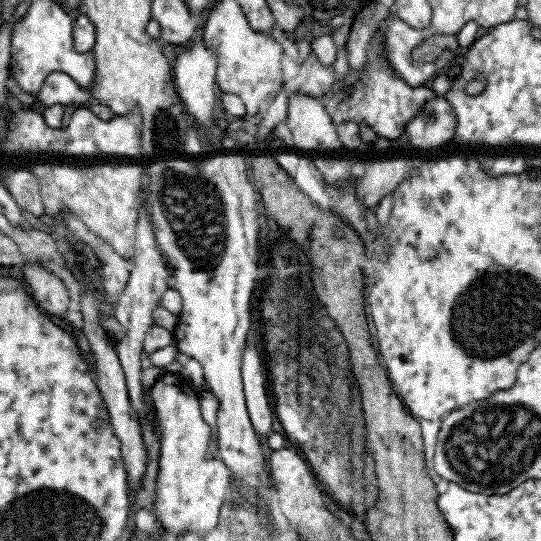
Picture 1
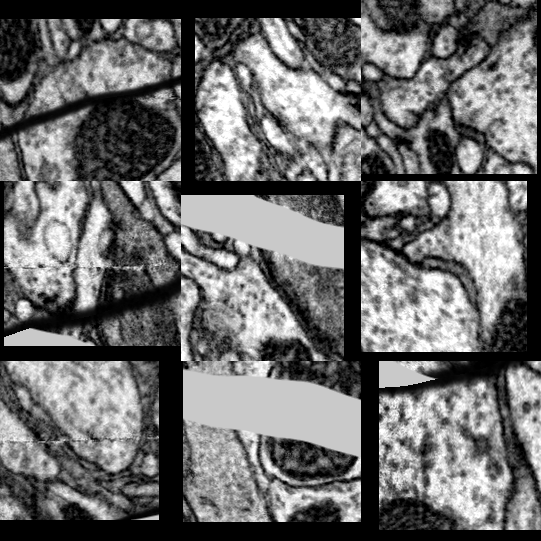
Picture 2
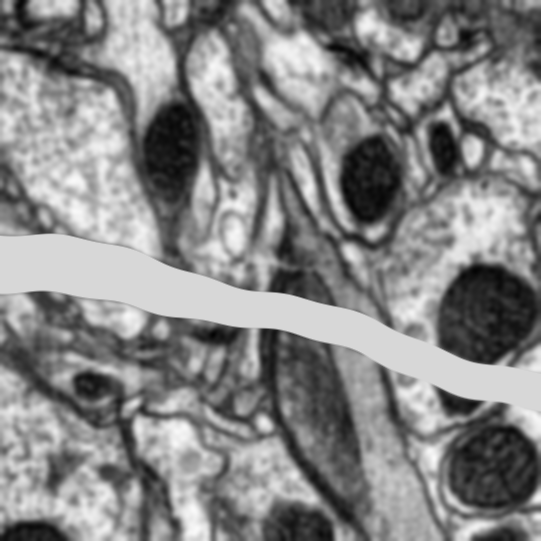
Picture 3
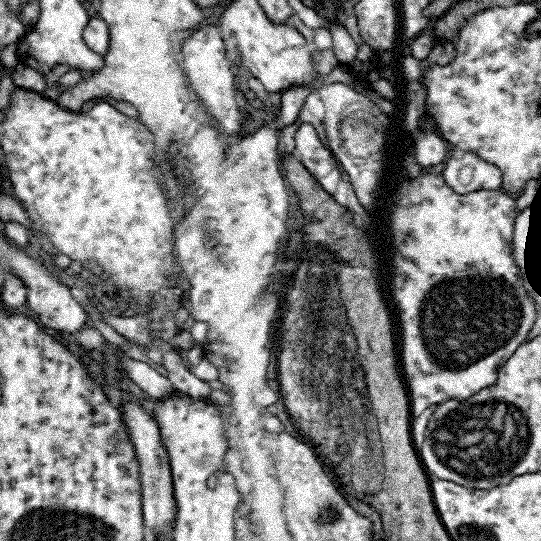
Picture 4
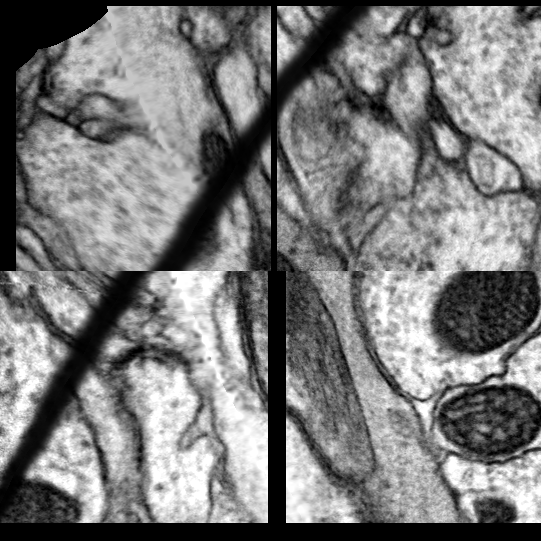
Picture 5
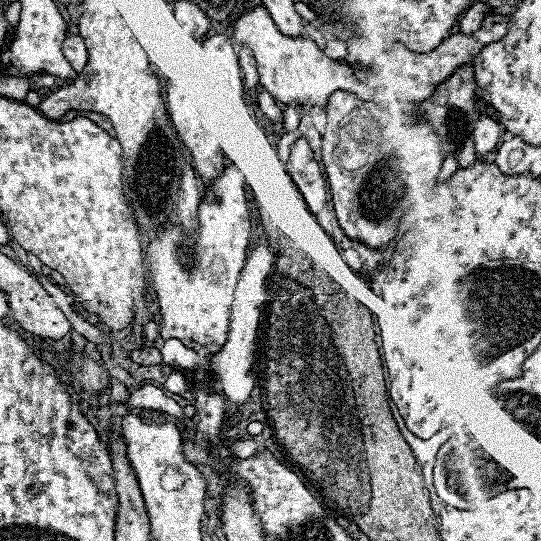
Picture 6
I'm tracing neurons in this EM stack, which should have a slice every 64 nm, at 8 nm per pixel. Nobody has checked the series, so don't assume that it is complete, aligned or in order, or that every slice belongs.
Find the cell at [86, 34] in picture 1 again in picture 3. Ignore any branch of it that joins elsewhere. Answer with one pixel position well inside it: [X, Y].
[94, 27]

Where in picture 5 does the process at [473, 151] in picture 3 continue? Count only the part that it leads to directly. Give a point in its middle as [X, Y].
[448, 143]

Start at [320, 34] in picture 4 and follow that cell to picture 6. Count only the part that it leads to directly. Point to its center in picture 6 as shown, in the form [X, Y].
[336, 48]

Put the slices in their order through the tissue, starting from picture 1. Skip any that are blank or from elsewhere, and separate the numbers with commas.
1, 5, 4, 6, 2, 3

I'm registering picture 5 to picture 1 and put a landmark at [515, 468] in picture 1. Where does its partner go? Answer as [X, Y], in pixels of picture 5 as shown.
[514, 441]

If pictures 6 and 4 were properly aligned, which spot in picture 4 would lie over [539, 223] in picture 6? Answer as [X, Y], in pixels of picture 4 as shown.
[501, 236]

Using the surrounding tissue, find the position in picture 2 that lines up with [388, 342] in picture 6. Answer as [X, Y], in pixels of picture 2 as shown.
[25, 152]

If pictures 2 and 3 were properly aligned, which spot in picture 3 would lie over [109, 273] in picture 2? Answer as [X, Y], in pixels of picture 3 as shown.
[281, 272]

